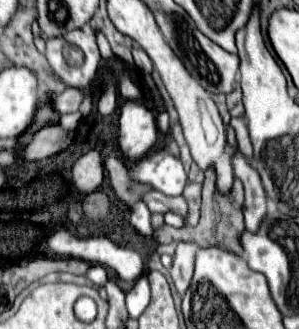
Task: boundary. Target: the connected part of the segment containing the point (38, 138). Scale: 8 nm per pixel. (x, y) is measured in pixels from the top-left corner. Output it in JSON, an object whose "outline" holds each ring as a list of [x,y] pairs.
{"outline":[[[46,125],[38,129],[32,137],[32,141],[24,147],[22,155],[26,161],[40,161],[46,157],[56,155],[62,149],[62,141],[66,139],[66,131],[62,131],[56,125]]]}

